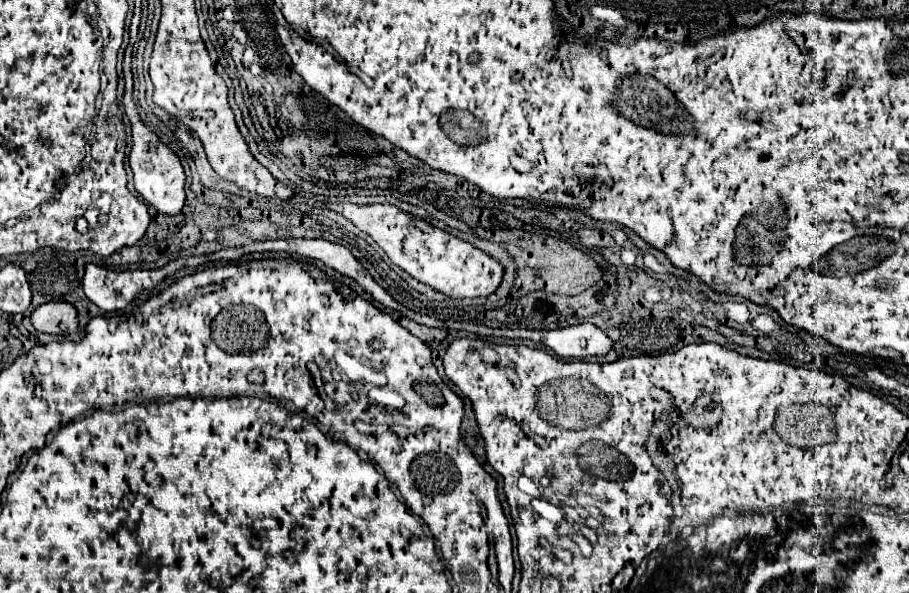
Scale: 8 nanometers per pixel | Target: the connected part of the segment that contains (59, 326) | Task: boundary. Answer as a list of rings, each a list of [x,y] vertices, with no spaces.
[[[49,301],[31,313],[31,325],[39,333],[49,335],[65,335],[65,331],[77,333],[77,311],[71,303]]]

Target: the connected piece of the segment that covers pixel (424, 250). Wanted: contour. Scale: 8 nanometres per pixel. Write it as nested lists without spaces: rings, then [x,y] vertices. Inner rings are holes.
[[[341,203],[339,213],[347,217],[353,225],[357,225],[361,231],[371,235],[373,241],[387,253],[387,257],[395,265],[399,265],[403,271],[407,271],[417,281],[433,287],[435,291],[441,291],[449,297],[461,297],[461,299],[469,297],[471,299],[471,297],[491,295],[501,283],[503,267],[493,257],[429,225],[427,221],[421,221],[415,215],[401,211],[395,205]]]

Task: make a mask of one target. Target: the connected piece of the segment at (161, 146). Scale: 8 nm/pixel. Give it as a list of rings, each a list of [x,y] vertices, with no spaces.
[[[131,45],[125,51],[125,61],[123,61],[123,75],[125,75],[125,95],[123,95],[123,105],[125,105],[125,113],[131,121],[133,127],[133,147],[129,153],[129,165],[133,169],[133,181],[135,181],[135,189],[137,193],[151,203],[155,209],[159,209],[161,213],[167,215],[177,215],[185,203],[185,173],[183,173],[183,165],[177,157],[177,153],[173,149],[169,149],[147,125],[143,125],[143,121],[137,115],[135,109],[135,101],[133,101],[133,77],[131,77]]]

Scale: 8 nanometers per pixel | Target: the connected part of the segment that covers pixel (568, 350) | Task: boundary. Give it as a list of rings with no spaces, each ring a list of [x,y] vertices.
[[[581,323],[573,327],[561,327],[553,331],[534,329],[494,329],[494,333],[501,333],[501,337],[510,339],[530,339],[535,343],[543,343],[551,349],[557,357],[569,359],[585,359],[593,355],[603,355],[611,349],[611,339],[595,325]]]

